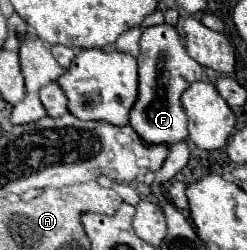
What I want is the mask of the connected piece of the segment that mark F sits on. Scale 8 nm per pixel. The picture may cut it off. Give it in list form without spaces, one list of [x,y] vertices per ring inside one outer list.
[[[162,23],[154,27],[146,27],[140,39],[140,55],[138,55],[138,101],[130,111],[130,125],[146,143],[166,143],[172,145],[188,137],[186,115],[180,103],[182,93],[204,75],[204,67],[196,63],[180,43],[176,27]]]

